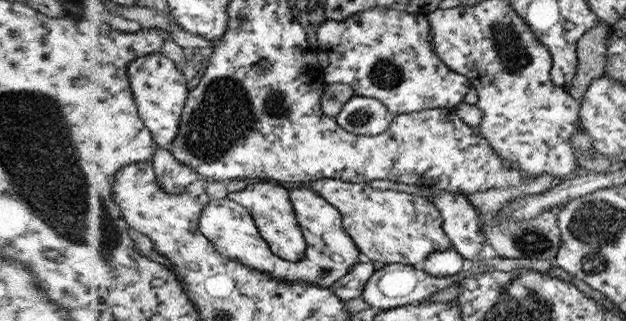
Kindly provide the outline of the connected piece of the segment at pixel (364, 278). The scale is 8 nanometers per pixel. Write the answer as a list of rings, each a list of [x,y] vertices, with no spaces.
[[[361,259],[355,263],[347,275],[333,286],[333,290],[341,300],[351,300],[351,298],[359,298],[363,295],[363,290],[368,280],[375,274],[378,265],[372,261]]]

